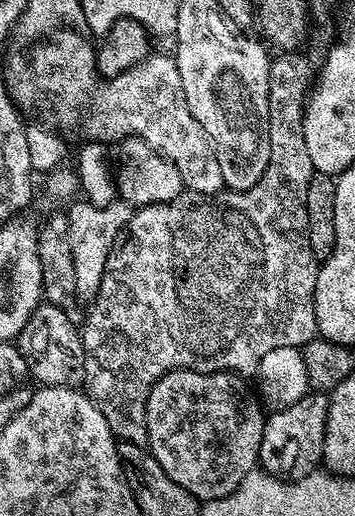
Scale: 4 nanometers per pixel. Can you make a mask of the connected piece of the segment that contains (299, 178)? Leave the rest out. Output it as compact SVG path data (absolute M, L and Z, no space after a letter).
M279 53L272 58L269 69L269 137L271 138L271 156L269 165L265 165L265 173L261 173L261 181L257 181L247 191L233 191L224 189L206 195L196 191L184 190L173 201L168 203L154 203L148 207L136 210L135 215L125 228L125 234L111 248L105 269L109 269L111 262L111 277L105 285L117 287L117 279L127 279L119 283L119 303L115 303L111 297L101 297L101 301L90 300L87 311L87 320L81 323L83 336L83 348L85 349L85 394L101 409L109 429L115 434L116 440L124 443L146 444L147 422L145 421L145 409L149 389L158 379L165 377L170 371L230 371L244 377L250 376L258 369L259 362L265 353L272 352L278 346L291 346L302 349L308 341L316 338L319 326L315 316L315 286L317 285L317 273L321 266L316 259L313 249L309 249L309 213L305 205L305 193L309 193L309 181L316 175L313 161L309 161L309 148L305 146L305 133L303 132L303 109L305 96L313 86L317 71L303 53Z

